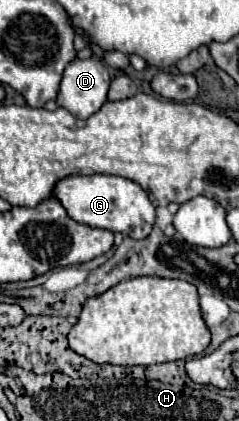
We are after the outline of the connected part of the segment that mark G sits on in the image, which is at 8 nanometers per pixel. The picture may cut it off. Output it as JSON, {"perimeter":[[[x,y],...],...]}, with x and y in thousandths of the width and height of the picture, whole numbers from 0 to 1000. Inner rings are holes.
{"perimeter":[[[289,416],[230,435],[222,468],[264,487],[280,511],[372,539],[423,539],[473,553],[515,553],[556,568],[598,568],[632,553],[649,530],[649,492],[623,463],[556,430],[490,416]]]}

